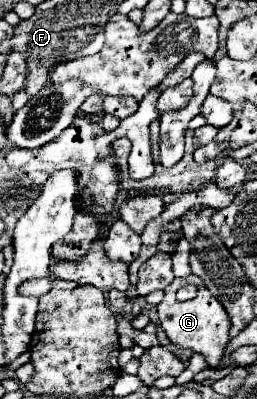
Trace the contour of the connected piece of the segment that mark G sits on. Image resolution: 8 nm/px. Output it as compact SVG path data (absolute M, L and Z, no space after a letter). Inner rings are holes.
M190 274L186 278L174 278L174 282L164 288L164 300L158 304L158 318L160 318L162 330L168 334L168 338L174 344L178 344L180 348L190 348L192 352L204 354L210 368L218 366L220 358L224 356L226 342L230 340L230 334L228 334L230 320L228 320L228 314L226 314L224 306L210 294L208 288L204 288L204 284L198 276ZM184 284L196 284L198 286L198 296L194 300L188 300L188 302L178 302L176 300L176 290Z

